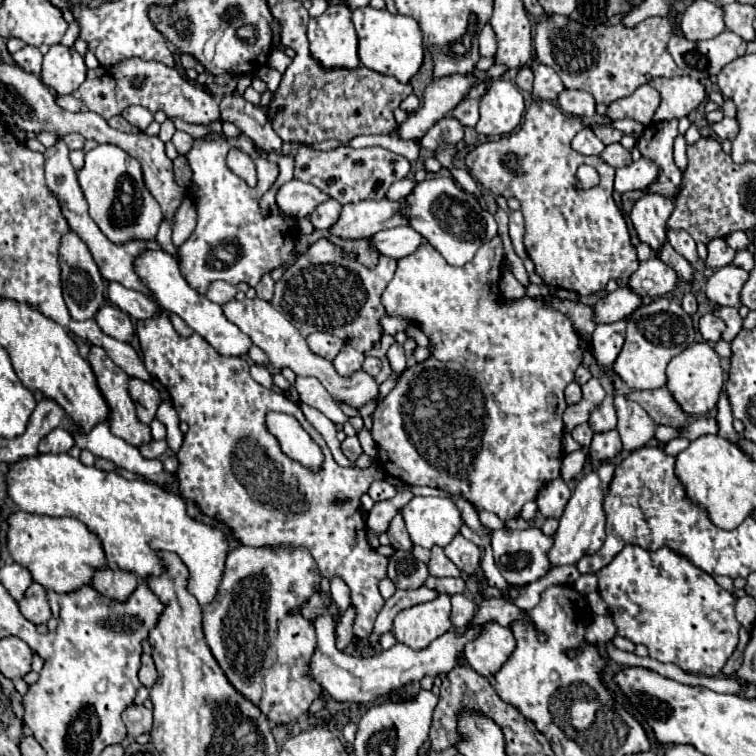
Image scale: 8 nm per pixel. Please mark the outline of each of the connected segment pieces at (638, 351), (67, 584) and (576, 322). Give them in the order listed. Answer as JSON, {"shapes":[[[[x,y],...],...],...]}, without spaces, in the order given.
{"shapes":[[[[658,297],[646,303],[628,317],[626,343],[612,365],[612,369],[628,383],[632,389],[658,389],[666,385],[666,365],[668,361],[694,343],[692,317],[680,307],[678,301],[668,297]]],[[[18,511],[10,515],[8,551],[16,563],[30,569],[32,579],[56,593],[76,593],[92,585],[96,571],[108,569],[102,541],[82,521],[72,517],[44,517]]],[[[546,299],[556,311],[566,315],[566,319],[572,323],[574,331],[580,337],[580,349],[586,351],[592,341],[592,333],[596,329],[594,323],[594,309],[584,305],[584,303],[570,303],[570,301],[560,301],[560,299]]]]}

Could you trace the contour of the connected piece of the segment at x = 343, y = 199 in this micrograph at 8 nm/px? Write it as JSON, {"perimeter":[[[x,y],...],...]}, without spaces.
{"perimeter":[[[284,143],[282,153],[296,157],[294,165],[296,179],[316,185],[320,191],[326,191],[332,199],[338,199],[342,205],[358,203],[362,199],[378,201],[386,197],[386,191],[394,181],[404,179],[410,173],[410,163],[402,155],[396,155],[382,147],[364,147],[364,149],[340,147],[334,151],[314,151],[308,145]]]}

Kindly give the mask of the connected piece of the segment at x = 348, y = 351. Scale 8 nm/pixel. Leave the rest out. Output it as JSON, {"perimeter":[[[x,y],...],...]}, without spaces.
{"perimeter":[[[344,345],[342,351],[338,353],[338,357],[334,359],[334,367],[340,375],[350,375],[350,373],[362,369],[362,361],[364,361],[364,355],[360,351],[356,351],[350,345]]]}

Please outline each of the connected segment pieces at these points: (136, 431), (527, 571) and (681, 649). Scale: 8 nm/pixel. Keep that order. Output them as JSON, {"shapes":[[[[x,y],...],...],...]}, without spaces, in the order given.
{"shapes":[[[[92,345],[92,347],[90,347],[90,353],[88,353],[88,361],[90,361],[92,369],[94,369],[98,387],[100,387],[104,399],[108,401],[108,405],[110,405],[110,409],[112,409],[112,413],[110,413],[110,431],[112,431],[116,437],[124,439],[126,443],[130,443],[130,445],[134,445],[134,447],[144,445],[144,443],[150,443],[150,441],[152,441],[152,437],[150,437],[150,427],[148,427],[148,425],[142,425],[142,423],[138,421],[134,403],[132,403],[132,399],[130,399],[130,395],[128,395],[128,375],[106,355],[106,351],[104,351],[102,347]]],[[[530,525],[528,529],[498,529],[492,533],[490,539],[492,539],[492,551],[494,551],[496,567],[500,569],[504,579],[514,589],[520,589],[526,583],[538,581],[540,577],[544,577],[552,569],[550,559],[548,559],[548,551],[552,549],[554,537],[544,535],[542,529],[536,525]]],[[[626,545],[610,565],[596,573],[598,591],[608,603],[610,617],[618,629],[616,635],[630,639],[632,643],[642,643],[648,647],[652,659],[662,663],[674,663],[686,673],[702,673],[714,677],[720,673],[724,663],[730,659],[738,647],[738,629],[740,623],[734,617],[734,603],[730,591],[722,589],[706,571],[694,567],[682,555],[662,547],[658,551],[646,551],[636,545]]]]}

